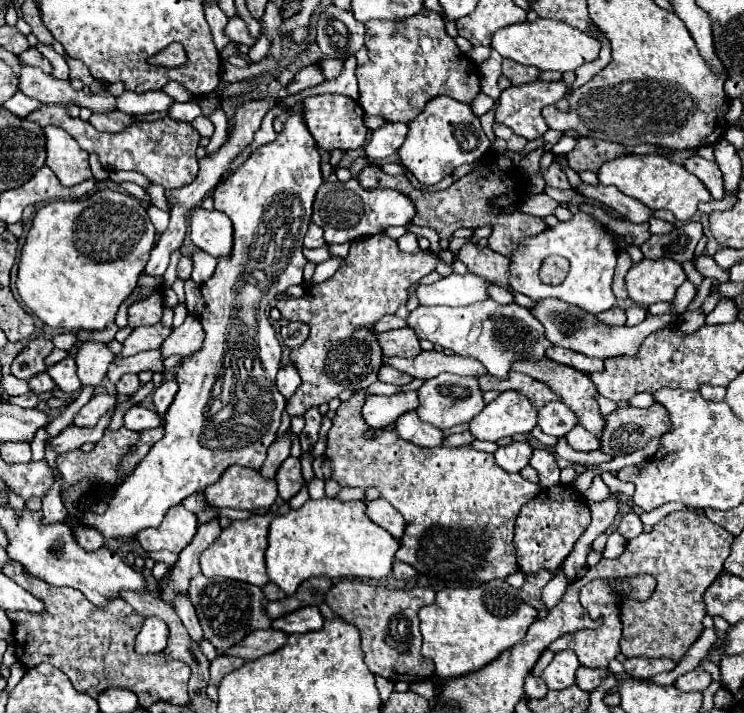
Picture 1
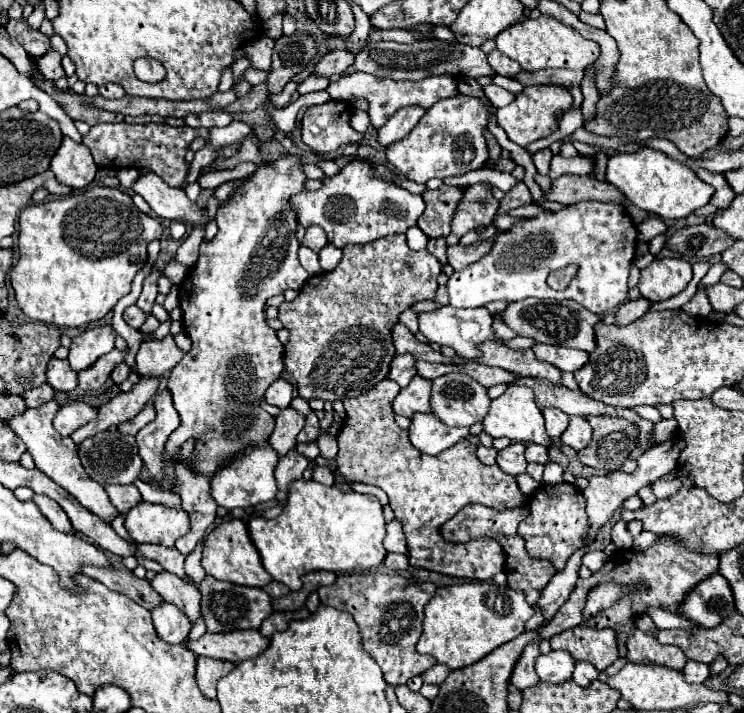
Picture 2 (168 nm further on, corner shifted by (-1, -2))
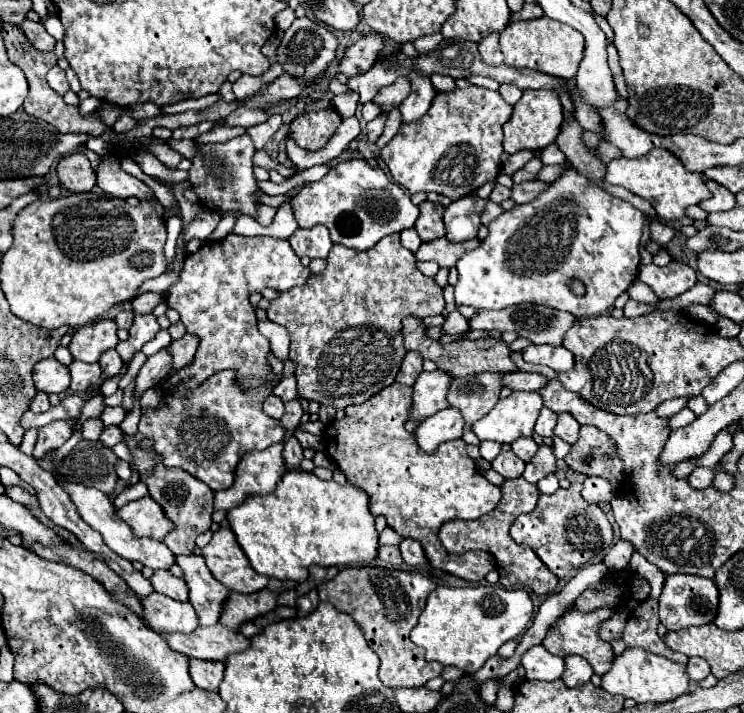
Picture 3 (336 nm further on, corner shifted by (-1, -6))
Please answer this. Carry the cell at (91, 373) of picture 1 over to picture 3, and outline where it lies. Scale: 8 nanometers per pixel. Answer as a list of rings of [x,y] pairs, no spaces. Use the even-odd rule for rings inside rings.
[[[98,320],[84,328],[78,328],[68,346],[74,360],[98,362],[100,352],[106,352],[108,348],[116,348],[118,344],[116,330],[118,328],[114,320]]]

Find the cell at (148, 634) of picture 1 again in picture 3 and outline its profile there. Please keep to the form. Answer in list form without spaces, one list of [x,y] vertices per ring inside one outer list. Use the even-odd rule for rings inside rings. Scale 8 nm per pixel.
[[[150,594],[142,598],[146,618],[158,632],[192,632],[198,626],[196,610],[190,602],[176,602],[164,594]]]

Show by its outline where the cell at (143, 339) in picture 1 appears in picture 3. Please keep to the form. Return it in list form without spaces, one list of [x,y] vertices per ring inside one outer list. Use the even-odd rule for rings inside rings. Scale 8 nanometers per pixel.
[[[74,360],[70,366],[70,390],[80,394],[80,392],[92,392],[92,388],[98,388],[102,384],[102,370],[100,364],[86,364]]]

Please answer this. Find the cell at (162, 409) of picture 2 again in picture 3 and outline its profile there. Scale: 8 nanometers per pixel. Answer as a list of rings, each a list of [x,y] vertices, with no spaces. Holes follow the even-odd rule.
[[[162,464],[156,466],[156,472],[152,476],[140,476],[140,480],[146,482],[146,486],[150,490],[150,496],[162,506],[164,514],[174,524],[174,530],[168,532],[168,536],[162,542],[176,554],[186,554],[186,556],[192,554],[192,550],[196,546],[194,540],[212,526],[214,492],[206,484],[196,480],[194,476],[188,476],[188,472],[166,470]]]

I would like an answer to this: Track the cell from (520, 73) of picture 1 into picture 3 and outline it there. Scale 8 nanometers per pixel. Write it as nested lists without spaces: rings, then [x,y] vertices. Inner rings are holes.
[[[492,32],[484,40],[480,40],[480,44],[478,44],[482,60],[490,66],[502,66],[504,64],[504,56],[502,56],[500,46],[498,46],[498,36],[500,36],[500,32]]]

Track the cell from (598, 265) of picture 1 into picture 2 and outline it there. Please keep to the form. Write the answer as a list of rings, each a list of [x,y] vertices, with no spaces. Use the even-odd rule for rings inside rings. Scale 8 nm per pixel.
[[[594,200],[522,220],[494,242],[488,256],[448,278],[450,304],[454,308],[478,308],[492,300],[518,302],[532,296],[540,300],[574,300],[604,316],[604,312],[614,312],[628,296],[626,280],[636,252],[636,236],[636,226],[622,206]],[[568,264],[578,264],[570,286],[562,292],[552,290],[546,284],[548,274]]]

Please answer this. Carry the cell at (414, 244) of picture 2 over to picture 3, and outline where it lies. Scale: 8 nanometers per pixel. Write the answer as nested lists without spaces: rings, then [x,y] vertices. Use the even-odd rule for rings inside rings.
[[[410,228],[410,230],[400,232],[400,242],[402,242],[402,246],[408,248],[410,252],[416,252],[416,250],[420,248],[420,244],[422,244],[422,240],[420,240],[416,228]]]

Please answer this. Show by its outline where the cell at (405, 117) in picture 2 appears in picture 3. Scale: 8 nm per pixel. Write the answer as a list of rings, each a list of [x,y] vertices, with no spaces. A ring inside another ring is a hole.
[[[410,72],[408,80],[412,84],[412,92],[402,100],[400,112],[402,112],[404,122],[414,122],[422,114],[426,114],[432,98],[436,96],[436,90],[434,90],[430,78],[422,76],[420,72]]]

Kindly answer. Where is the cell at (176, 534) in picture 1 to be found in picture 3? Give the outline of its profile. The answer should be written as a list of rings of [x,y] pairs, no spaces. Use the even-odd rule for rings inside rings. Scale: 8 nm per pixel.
[[[150,496],[128,502],[116,510],[116,514],[132,528],[134,536],[164,540],[164,536],[172,530],[172,522],[166,518],[160,504],[156,504]]]

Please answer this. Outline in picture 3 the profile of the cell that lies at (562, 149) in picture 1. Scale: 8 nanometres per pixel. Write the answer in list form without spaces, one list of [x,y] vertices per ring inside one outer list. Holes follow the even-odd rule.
[[[550,144],[548,148],[542,150],[540,160],[542,160],[544,164],[562,164],[562,160],[566,160],[566,156],[560,152],[560,148],[558,148],[556,144]]]

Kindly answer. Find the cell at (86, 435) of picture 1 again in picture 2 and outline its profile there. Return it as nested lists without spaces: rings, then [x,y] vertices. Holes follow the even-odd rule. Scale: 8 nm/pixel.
[[[144,376],[130,392],[122,392],[112,402],[100,406],[98,418],[88,422],[86,426],[78,428],[70,438],[76,444],[82,444],[82,440],[86,440],[88,436],[96,436],[96,432],[104,432],[110,426],[118,426],[118,424],[126,422],[128,418],[134,418],[146,406],[146,402],[156,394],[158,384],[160,384],[158,378]]]

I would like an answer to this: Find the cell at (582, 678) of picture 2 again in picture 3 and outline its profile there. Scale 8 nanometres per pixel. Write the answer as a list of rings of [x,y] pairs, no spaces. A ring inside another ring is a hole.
[[[568,656],[564,658],[564,664],[566,668],[564,668],[562,680],[566,686],[578,686],[584,682],[590,682],[590,676],[594,672],[592,672],[592,666],[582,656]]]

